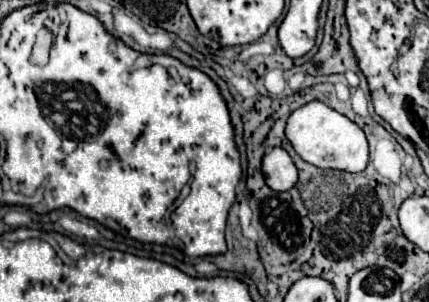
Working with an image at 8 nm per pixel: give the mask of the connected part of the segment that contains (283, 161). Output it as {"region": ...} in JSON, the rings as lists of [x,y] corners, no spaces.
{"region":[[[284,148],[266,150],[262,158],[262,174],[266,184],[276,192],[290,190],[298,180],[296,166]]]}

